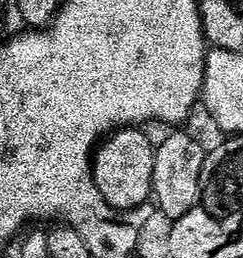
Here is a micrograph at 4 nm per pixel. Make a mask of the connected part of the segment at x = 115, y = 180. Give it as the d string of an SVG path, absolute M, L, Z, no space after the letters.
M140 128L117 130L95 151L92 174L96 177L98 192L117 212L136 210L152 198L156 146Z

